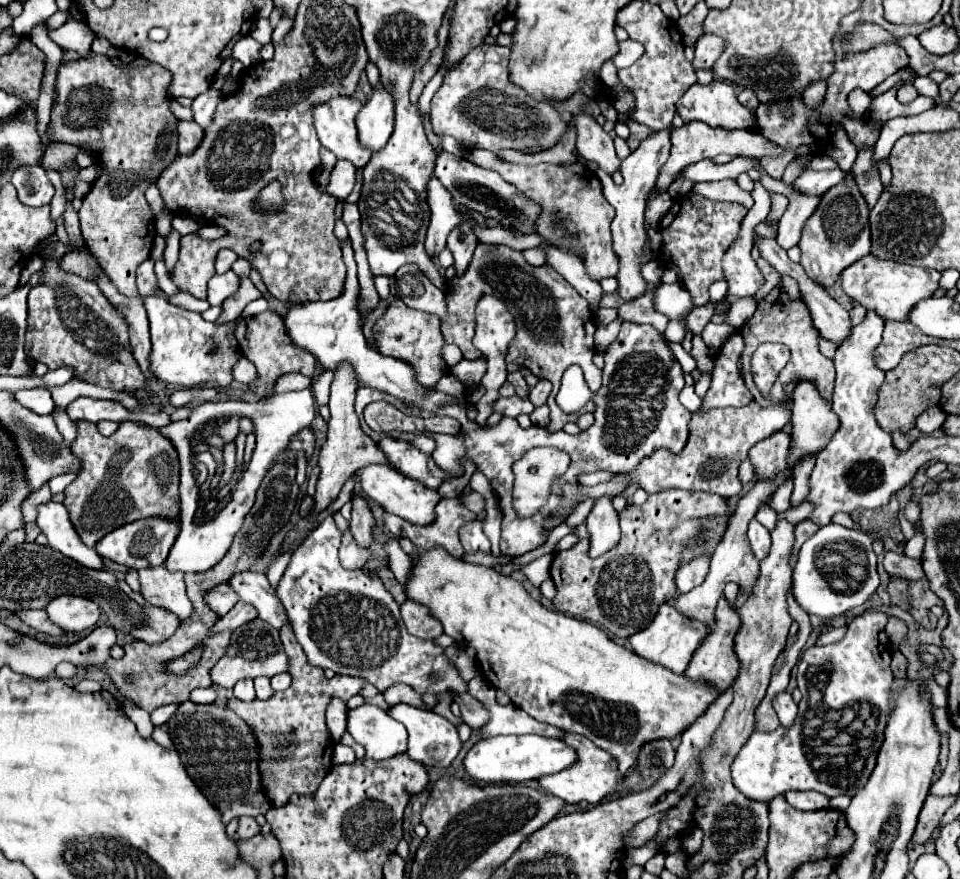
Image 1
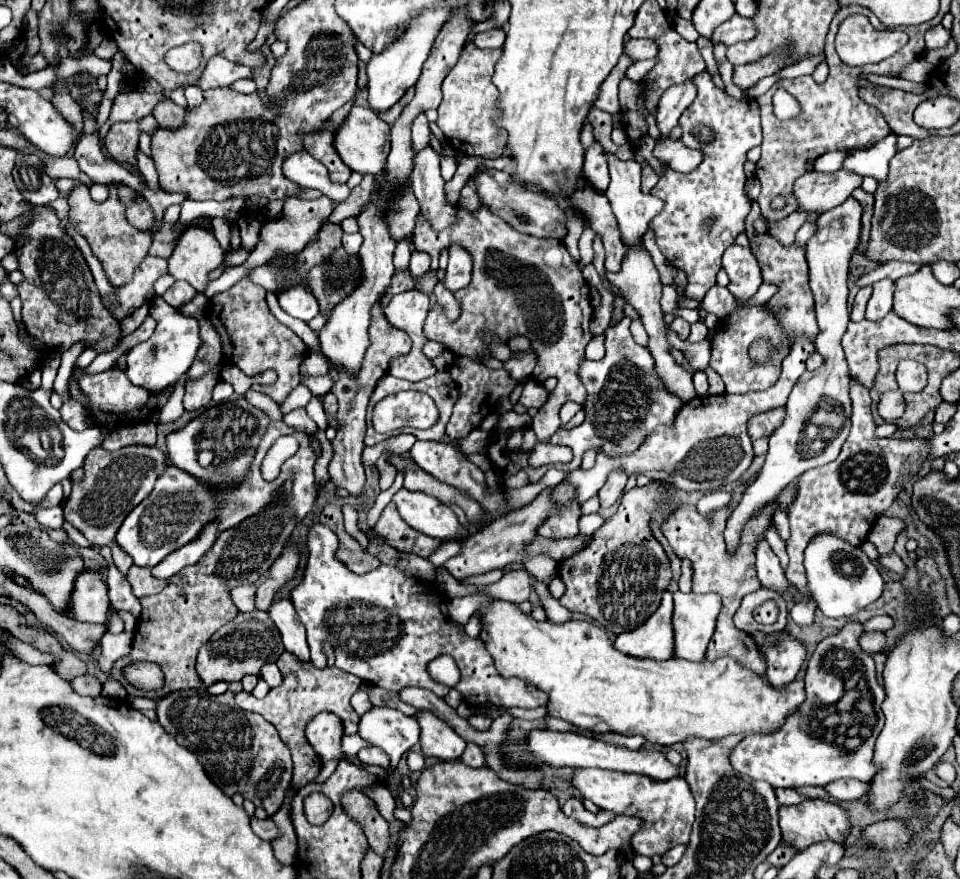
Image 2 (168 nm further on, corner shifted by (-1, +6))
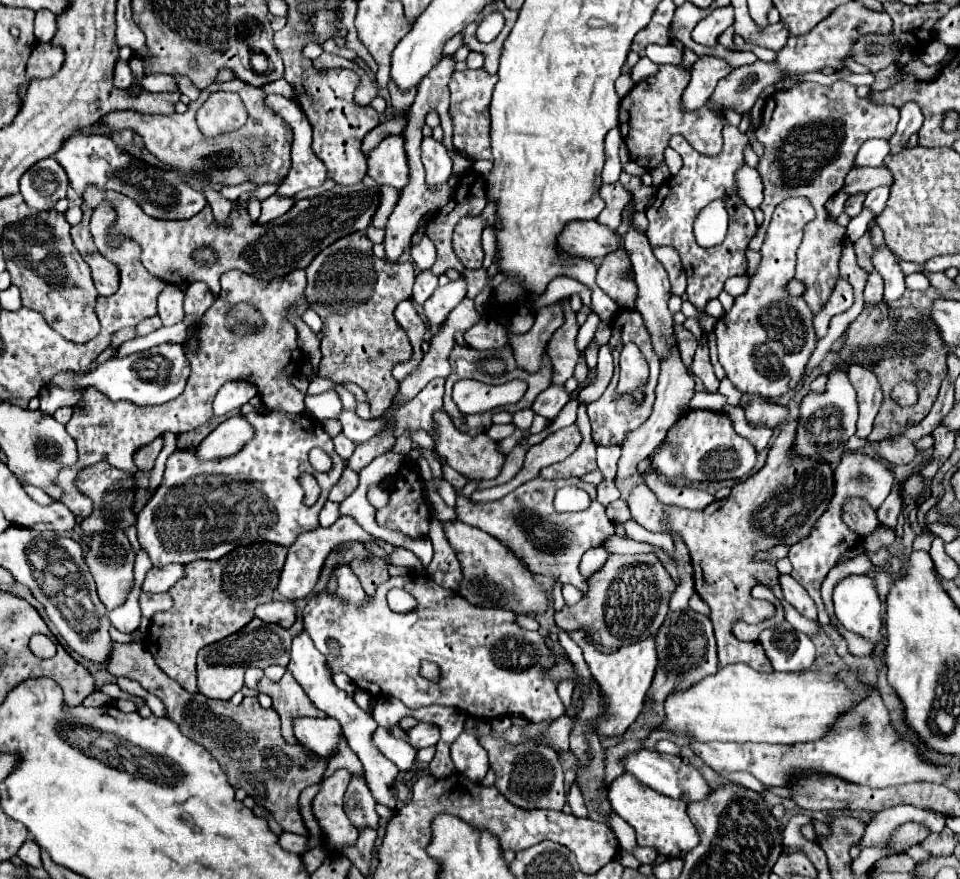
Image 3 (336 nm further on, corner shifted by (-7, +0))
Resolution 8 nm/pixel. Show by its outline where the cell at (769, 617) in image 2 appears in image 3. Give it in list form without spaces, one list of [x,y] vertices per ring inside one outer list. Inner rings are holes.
[[[798,419],[790,421],[782,427],[780,435],[774,439],[770,451],[768,451],[768,459],[766,465],[746,477],[740,479],[734,487],[730,497],[714,501],[712,505],[708,505],[702,511],[692,511],[692,509],[684,509],[684,507],[676,507],[676,505],[664,505],[656,499],[656,495],[646,487],[646,485],[636,485],[632,487],[630,495],[628,495],[628,507],[632,511],[632,519],[642,525],[648,531],[678,531],[684,539],[684,543],[690,549],[690,557],[692,557],[692,567],[694,567],[694,583],[696,583],[696,593],[704,599],[704,603],[708,603],[708,607],[712,609],[710,619],[714,623],[714,635],[716,635],[716,643],[718,643],[718,659],[720,659],[720,667],[724,665],[732,665],[732,663],[746,663],[750,667],[754,667],[756,671],[764,671],[764,673],[772,673],[772,665],[766,659],[762,645],[760,643],[742,643],[732,635],[732,625],[736,621],[746,621],[746,623],[760,623],[764,619],[768,619],[770,615],[774,615],[774,605],[770,605],[768,601],[756,601],[750,597],[750,591],[756,583],[774,583],[776,581],[776,567],[770,563],[754,563],[754,555],[758,551],[766,551],[778,543],[798,543],[802,541],[806,535],[810,535],[814,521],[818,521],[822,517],[822,511],[826,511],[826,507],[830,505],[830,495],[834,493],[834,469],[828,463],[814,463],[814,459],[790,459],[790,447],[794,447],[794,431],[798,427]],[[662,519],[668,519],[668,527],[662,525]]]

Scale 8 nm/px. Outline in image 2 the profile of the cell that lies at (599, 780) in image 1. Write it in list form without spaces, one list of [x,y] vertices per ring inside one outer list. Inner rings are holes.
[[[574,769],[572,785],[578,789],[578,793],[584,799],[594,801],[600,809],[644,819],[644,827],[632,837],[632,849],[638,855],[646,855],[646,857],[664,855],[672,847],[688,843],[690,839],[696,801],[692,797],[692,791],[688,789],[688,783],[682,777],[674,777],[672,781],[658,783],[652,781],[650,777],[636,775],[636,773],[632,775],[632,773],[620,773],[610,769]]]

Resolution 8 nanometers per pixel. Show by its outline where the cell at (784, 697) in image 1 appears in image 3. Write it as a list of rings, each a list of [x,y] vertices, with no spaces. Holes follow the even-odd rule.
[[[788,621],[778,623],[772,629],[764,629],[758,641],[774,671],[806,671],[814,663],[814,643]]]

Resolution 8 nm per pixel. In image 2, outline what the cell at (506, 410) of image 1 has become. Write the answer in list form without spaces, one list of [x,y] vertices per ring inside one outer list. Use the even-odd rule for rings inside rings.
[[[530,379],[530,381],[526,383],[526,389],[524,389],[524,393],[520,395],[518,403],[522,403],[524,407],[536,407],[536,409],[540,409],[540,407],[546,403],[546,397],[548,397],[548,393],[544,391],[544,387],[542,387],[538,381]]]

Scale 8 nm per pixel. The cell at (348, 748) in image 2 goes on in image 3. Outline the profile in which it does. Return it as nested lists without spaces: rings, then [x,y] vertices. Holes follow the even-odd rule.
[[[378,727],[372,739],[374,739],[376,747],[378,747],[390,761],[394,761],[400,771],[408,771],[408,769],[414,765],[416,749],[410,749],[410,747],[406,745],[406,741],[392,737],[392,735],[388,733],[388,729]]]

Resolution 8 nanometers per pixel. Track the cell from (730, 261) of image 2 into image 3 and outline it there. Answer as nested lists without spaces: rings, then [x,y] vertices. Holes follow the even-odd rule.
[[[804,197],[790,198],[776,207],[766,232],[764,245],[762,245],[762,263],[758,267],[758,273],[754,277],[750,277],[748,293],[744,293],[742,297],[736,297],[732,309],[728,313],[724,313],[724,317],[718,319],[714,325],[718,361],[726,369],[728,379],[742,393],[778,399],[788,389],[794,389],[800,383],[802,373],[808,365],[808,359],[816,349],[818,339],[814,335],[814,325],[812,325],[814,313],[810,311],[810,307],[806,305],[806,301],[802,297],[792,297],[786,291],[788,281],[794,279],[796,249],[802,241],[802,229],[812,219],[814,219],[814,209],[810,207],[810,203]]]

